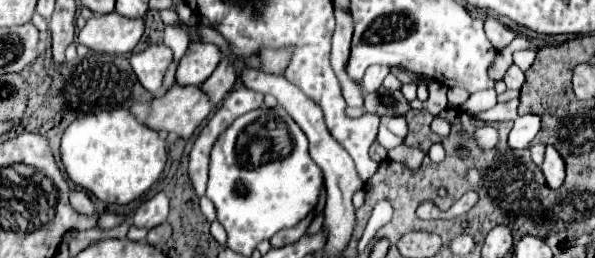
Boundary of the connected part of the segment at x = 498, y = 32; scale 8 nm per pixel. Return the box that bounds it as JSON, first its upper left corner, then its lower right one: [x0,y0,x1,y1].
[485,18,515,50]

